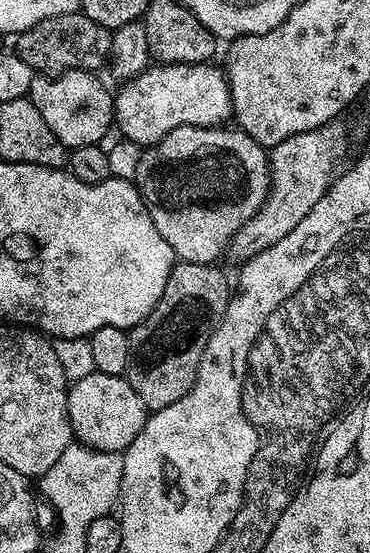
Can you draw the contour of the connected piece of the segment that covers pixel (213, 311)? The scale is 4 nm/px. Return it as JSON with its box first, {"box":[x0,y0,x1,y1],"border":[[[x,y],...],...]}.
{"box":[126,261,230,411],"border":[[[189,261],[173,265],[158,303],[128,333],[130,359],[126,376],[149,411],[178,403],[196,382],[196,372],[212,337],[214,322],[224,317],[230,300],[228,281],[223,271],[216,268],[220,267]]]}

